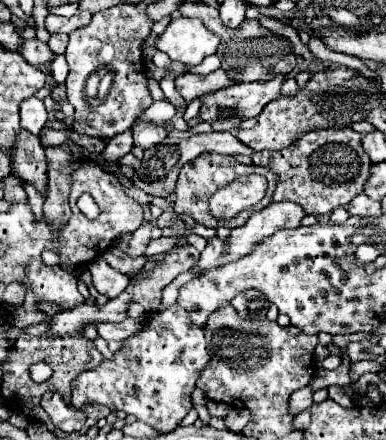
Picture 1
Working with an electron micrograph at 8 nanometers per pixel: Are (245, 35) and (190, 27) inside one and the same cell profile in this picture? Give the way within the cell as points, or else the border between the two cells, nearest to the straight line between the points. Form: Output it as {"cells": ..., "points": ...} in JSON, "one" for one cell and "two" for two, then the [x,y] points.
{"cells":"two","points":[[182,17],[199,18],[210,32],[218,36],[219,44],[216,53]]}

